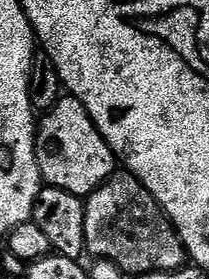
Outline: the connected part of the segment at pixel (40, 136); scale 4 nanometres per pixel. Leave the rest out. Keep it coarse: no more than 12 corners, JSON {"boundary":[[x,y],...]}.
{"boundary":[[59,97],[34,150],[43,182],[83,199],[116,173],[84,103]]}

